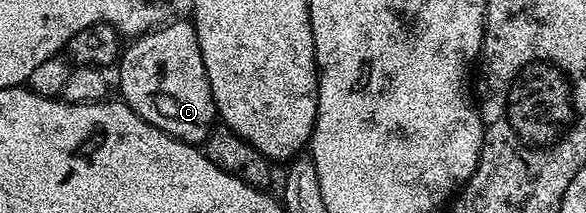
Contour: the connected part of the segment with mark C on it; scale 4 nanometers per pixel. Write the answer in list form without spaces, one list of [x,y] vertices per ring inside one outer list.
[[[186,20],[160,26],[137,35],[131,41],[134,43],[131,46],[129,43],[121,51],[116,63],[116,90],[122,93],[119,94],[121,101],[148,124],[168,132],[181,142],[205,143],[216,125],[216,111],[194,23]]]

